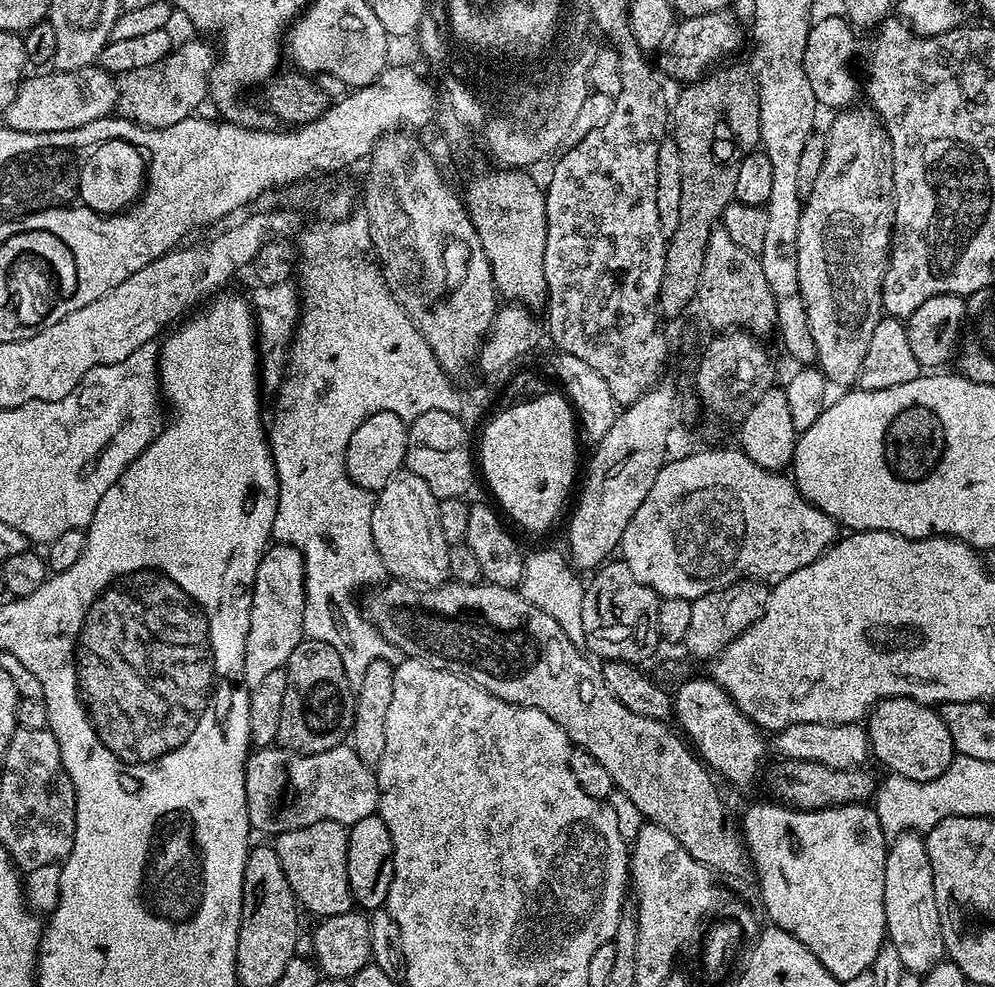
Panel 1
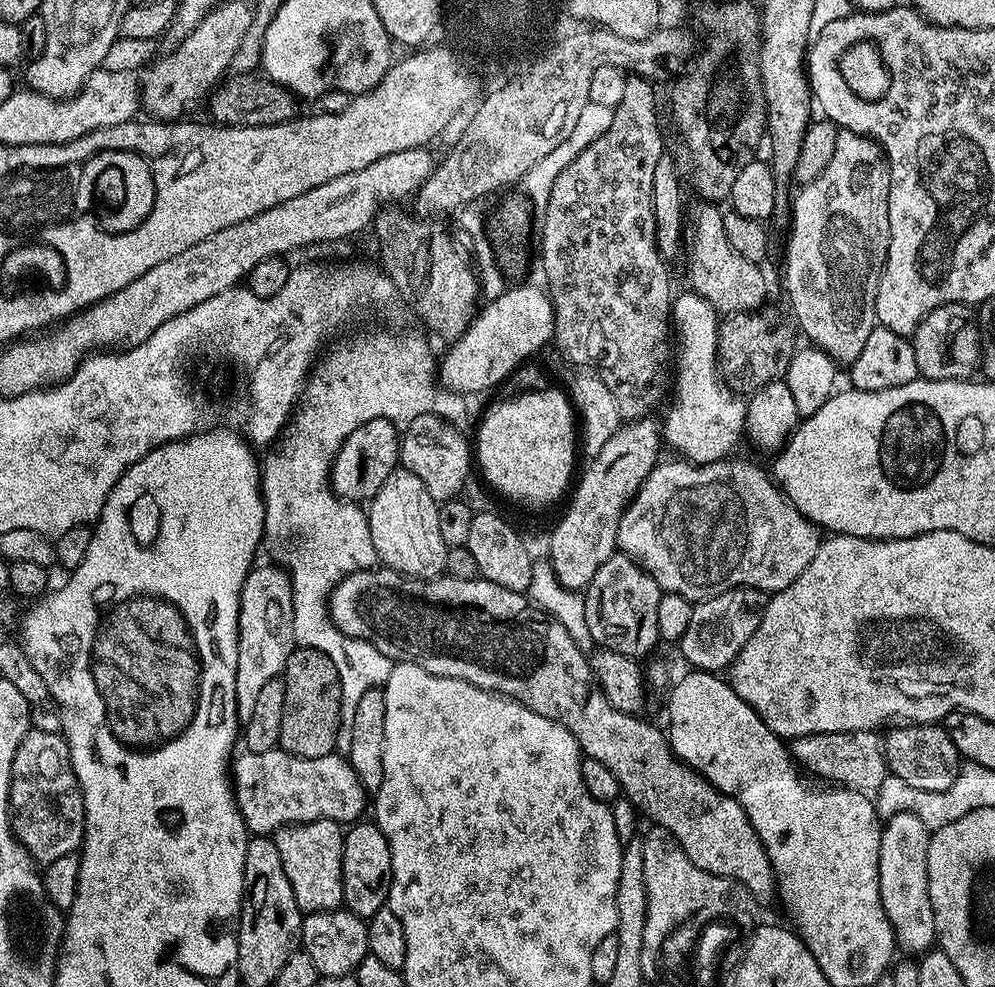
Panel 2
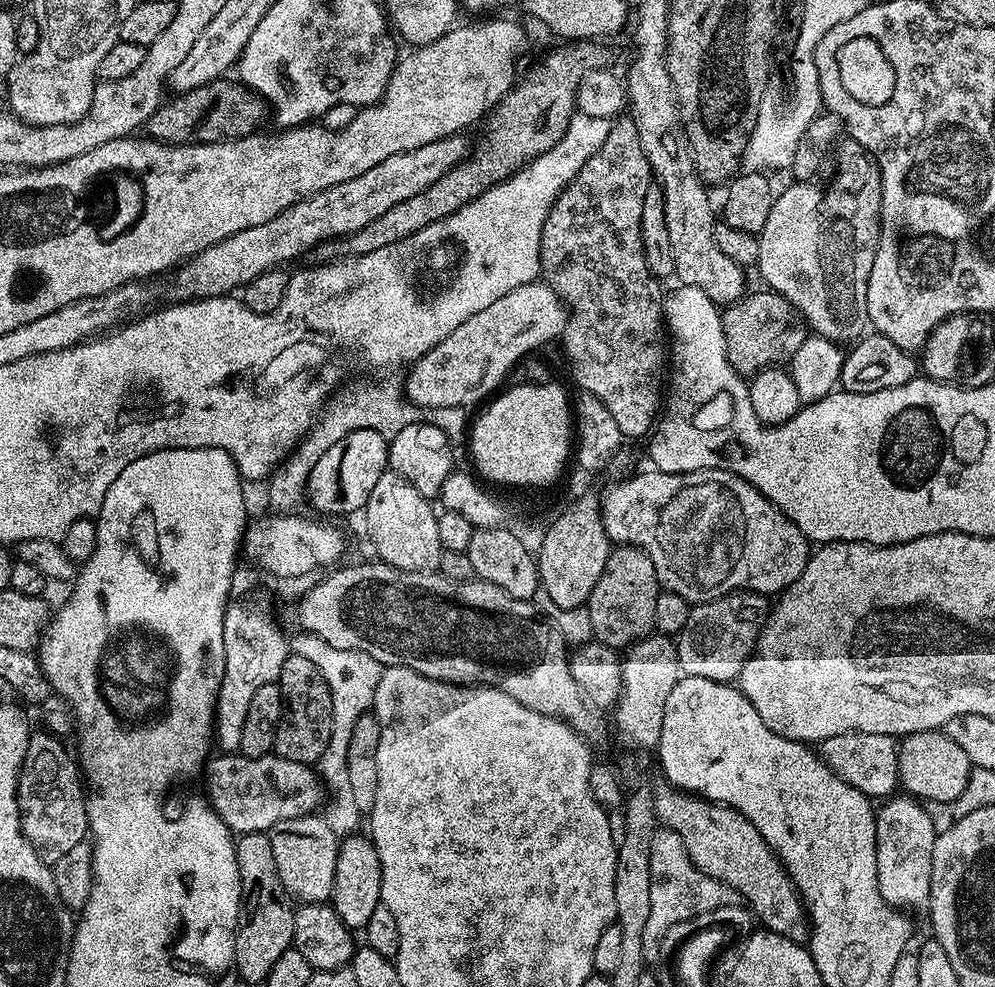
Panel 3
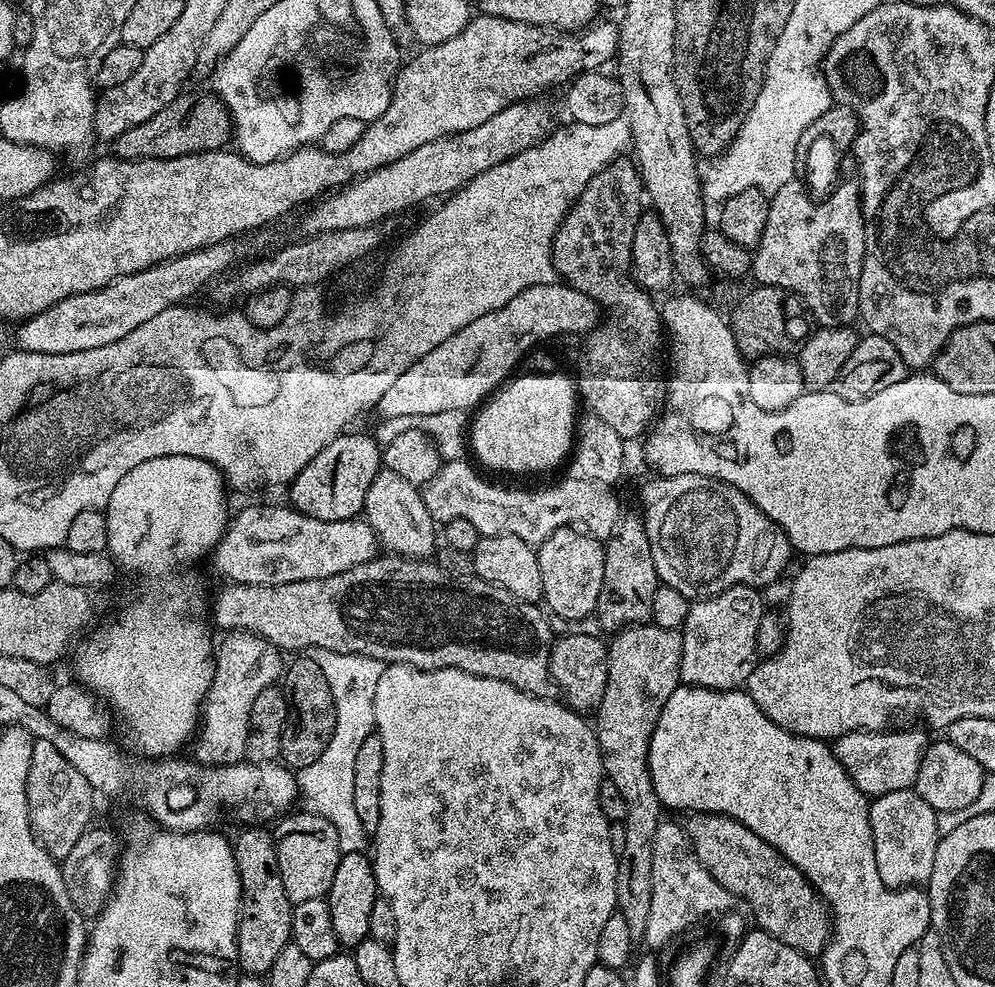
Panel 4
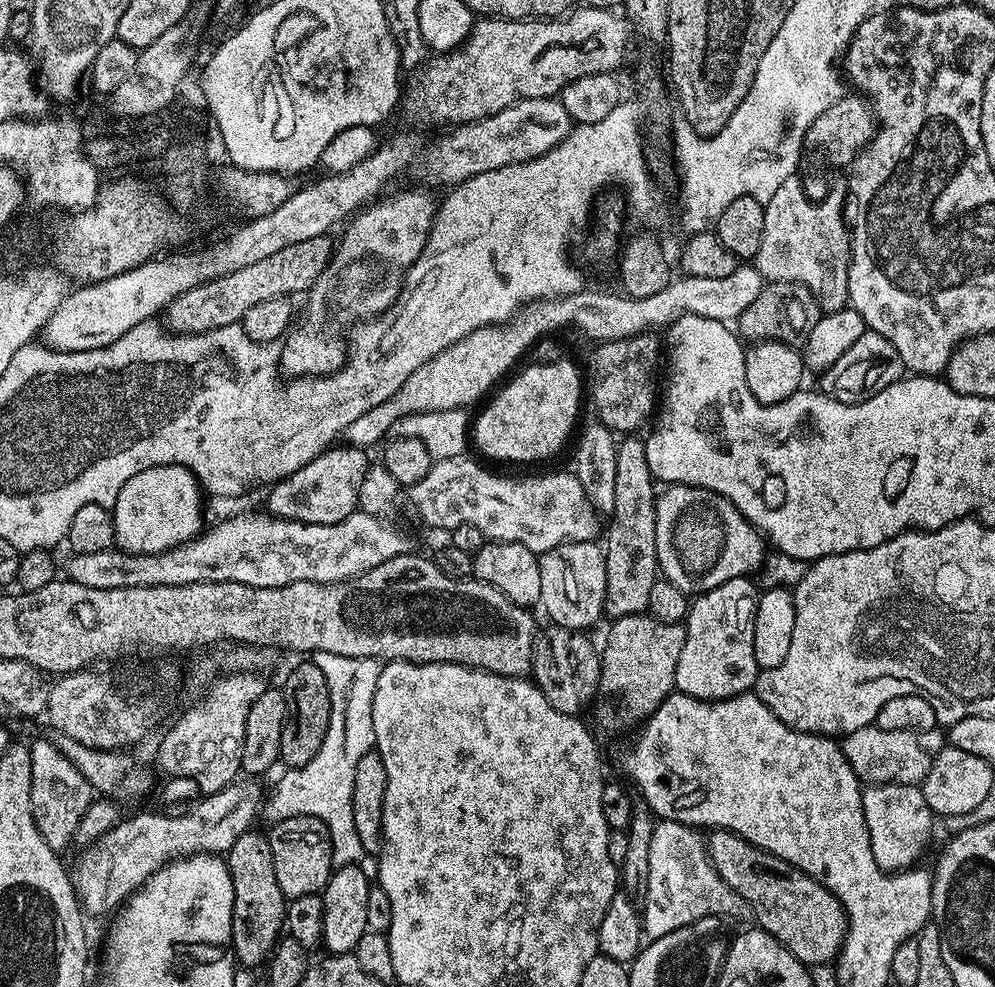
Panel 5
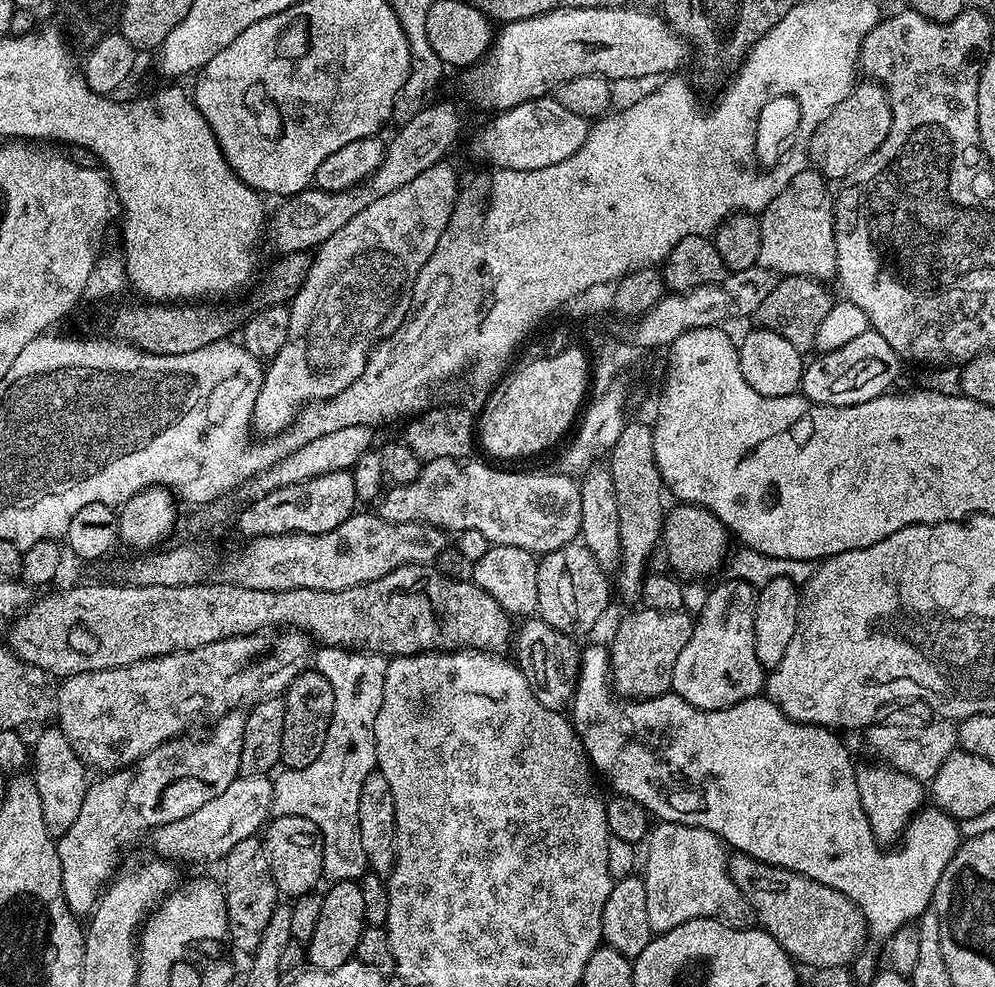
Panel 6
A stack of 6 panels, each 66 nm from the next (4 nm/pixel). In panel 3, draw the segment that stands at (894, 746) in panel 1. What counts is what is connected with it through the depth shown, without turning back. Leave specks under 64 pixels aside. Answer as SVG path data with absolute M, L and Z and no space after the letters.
M944 731L910 734L903 737L899 749L900 784L907 795L932 804L949 804L966 790L974 765L956 743L950 742Z

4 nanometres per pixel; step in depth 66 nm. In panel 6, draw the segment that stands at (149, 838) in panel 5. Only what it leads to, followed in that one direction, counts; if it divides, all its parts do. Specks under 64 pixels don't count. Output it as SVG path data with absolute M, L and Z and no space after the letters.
M250 774L237 776L230 786L218 798L210 798L206 806L198 806L194 814L186 814L186 818L178 818L178 822L170 822L166 826L155 829L151 833L152 848L157 857L169 862L180 860L216 860L227 856L242 838L257 835L269 823L273 815L271 775Z

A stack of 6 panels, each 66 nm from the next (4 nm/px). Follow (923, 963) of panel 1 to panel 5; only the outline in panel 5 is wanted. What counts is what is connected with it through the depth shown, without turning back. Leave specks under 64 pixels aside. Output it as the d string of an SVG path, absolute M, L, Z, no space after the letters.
M874 784L863 789L862 806L866 814L866 830L874 850L874 862L886 872L895 872L911 865L920 852L934 814L924 797L923 787L914 784Z

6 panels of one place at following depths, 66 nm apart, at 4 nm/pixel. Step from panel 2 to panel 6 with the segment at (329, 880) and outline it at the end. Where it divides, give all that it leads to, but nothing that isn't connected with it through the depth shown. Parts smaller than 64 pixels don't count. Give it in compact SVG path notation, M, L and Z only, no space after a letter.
M276 816L263 829L262 839L266 850L266 862L270 862L270 874L276 883L276 891L281 897L304 896L317 887L316 883L324 876L322 866L324 843L318 826L314 826L310 818Z

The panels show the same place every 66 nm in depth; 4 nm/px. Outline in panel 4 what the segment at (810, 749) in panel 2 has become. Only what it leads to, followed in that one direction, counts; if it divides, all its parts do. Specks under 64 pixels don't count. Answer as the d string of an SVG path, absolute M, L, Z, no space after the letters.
M851 732L840 736L834 742L834 751L838 762L850 774L850 778L862 790L864 795L875 798L890 794L894 790L912 788L918 776L918 766L924 757L924 750L930 740L920 732Z

